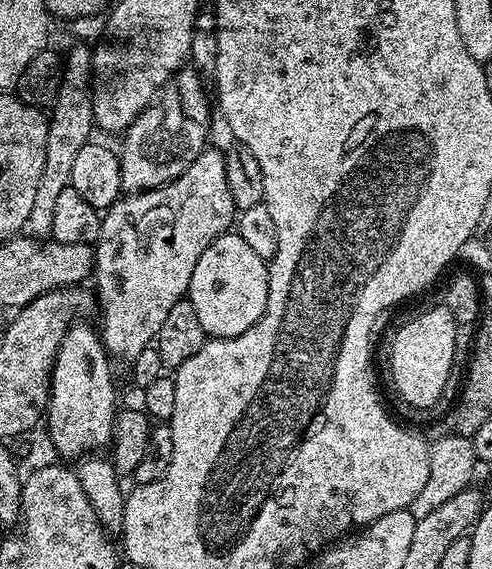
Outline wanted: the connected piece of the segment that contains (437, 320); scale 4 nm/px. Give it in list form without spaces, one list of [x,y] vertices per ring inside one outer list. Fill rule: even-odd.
[[[436,303],[432,309],[409,318],[396,331],[391,341],[391,381],[405,404],[429,411],[441,400],[453,367],[453,347],[456,343],[455,320],[442,303]]]

